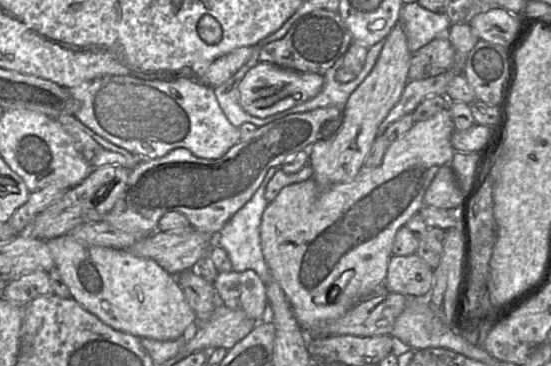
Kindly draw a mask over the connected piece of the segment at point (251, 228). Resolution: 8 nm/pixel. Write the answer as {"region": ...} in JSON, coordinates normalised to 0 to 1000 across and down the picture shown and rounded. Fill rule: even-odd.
{"region":[[[494,456],[486,464],[472,511],[454,546],[412,604],[390,653],[392,669],[399,669],[412,689],[423,740],[441,743],[445,738],[457,738],[465,743],[481,776],[490,765],[492,746],[475,689],[472,615],[475,585],[488,557],[481,541],[481,516],[503,464],[503,456]]]}

